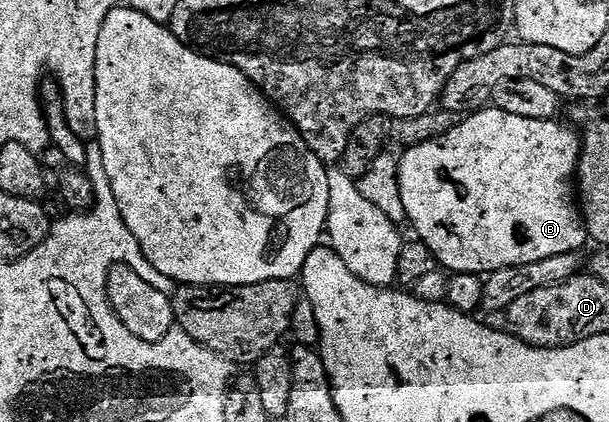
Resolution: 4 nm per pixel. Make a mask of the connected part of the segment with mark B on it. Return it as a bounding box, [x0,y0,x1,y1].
[398,108,588,276]

